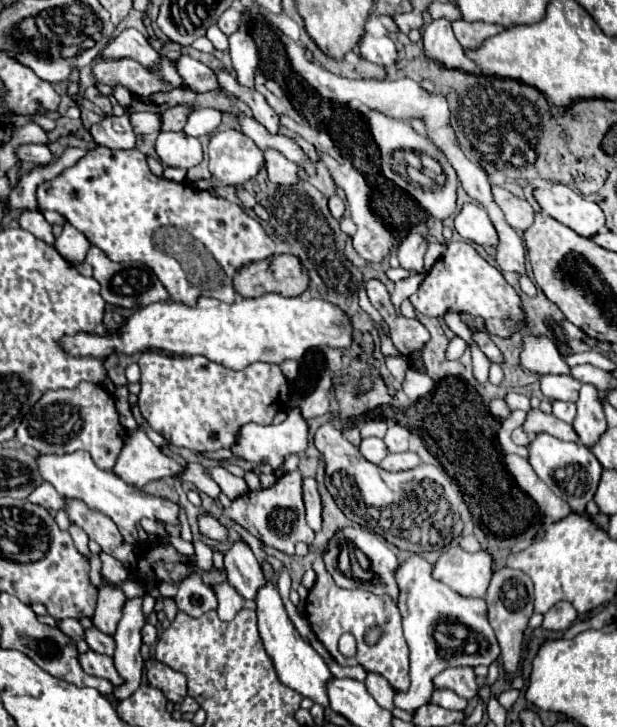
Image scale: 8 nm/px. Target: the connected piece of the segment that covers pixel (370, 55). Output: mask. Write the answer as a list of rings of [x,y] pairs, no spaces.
[[[370,32],[362,34],[362,40],[358,44],[360,56],[368,62],[374,62],[378,66],[390,66],[396,60],[396,48],[394,42],[388,36],[376,38]]]

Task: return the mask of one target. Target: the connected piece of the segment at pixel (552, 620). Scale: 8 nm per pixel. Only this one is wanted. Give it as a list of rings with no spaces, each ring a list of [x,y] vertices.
[[[556,602],[546,614],[544,614],[544,622],[542,626],[546,630],[566,630],[574,624],[574,620],[578,618],[576,608],[570,602]]]

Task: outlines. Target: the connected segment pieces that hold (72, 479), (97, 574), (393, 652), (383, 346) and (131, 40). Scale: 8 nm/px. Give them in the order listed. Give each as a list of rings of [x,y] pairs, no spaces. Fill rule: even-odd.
[[[84,450],[60,454],[60,456],[58,454],[40,454],[36,458],[36,464],[38,464],[38,472],[40,472],[42,480],[50,482],[62,496],[78,498],[78,500],[86,502],[92,510],[106,514],[118,526],[118,530],[126,542],[138,542],[136,526],[138,526],[140,518],[158,518],[162,522],[178,522],[178,506],[174,502],[170,502],[166,498],[158,498],[158,496],[148,496],[140,488],[130,486],[124,480],[120,480],[114,472],[100,470],[92,462],[90,454]]]
[[[91,555],[90,562],[92,562],[92,570],[90,570],[90,582],[92,582],[92,586],[100,588],[102,564],[100,562],[99,556]]]
[[[316,558],[312,568],[316,572],[316,584],[312,586],[312,590],[308,592],[308,598],[306,598],[306,618],[308,618],[314,634],[318,636],[318,640],[330,652],[330,656],[340,666],[360,664],[368,672],[376,672],[376,674],[384,676],[396,692],[406,692],[408,686],[410,686],[410,678],[408,678],[408,656],[410,656],[410,650],[408,650],[406,638],[402,634],[400,610],[392,602],[392,598],[376,596],[376,594],[372,594],[368,590],[360,590],[360,588],[344,590],[344,588],[336,586],[332,576],[324,570],[322,558]],[[370,628],[380,628],[382,630],[382,636],[372,646],[364,640],[364,636],[366,636],[366,632]],[[344,632],[350,632],[356,638],[356,644],[358,644],[356,658],[344,658],[338,652],[338,638]]]
[[[374,322],[374,326],[376,326],[376,328],[378,328],[378,332],[380,332],[380,350],[382,350],[382,354],[384,354],[384,356],[388,356],[388,354],[400,354],[400,352],[392,346],[392,340],[382,332],[380,324],[378,324],[378,322]]]
[[[126,28],[112,44],[104,48],[104,56],[112,58],[132,58],[144,68],[160,70],[160,54],[148,44],[146,36],[134,28]]]

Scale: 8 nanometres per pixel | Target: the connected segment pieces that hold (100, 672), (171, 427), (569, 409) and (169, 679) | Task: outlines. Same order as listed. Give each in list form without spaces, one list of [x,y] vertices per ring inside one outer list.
[[[88,650],[88,652],[80,654],[78,660],[80,660],[80,666],[82,666],[88,674],[106,678],[106,680],[110,680],[112,684],[120,682],[120,676],[116,674],[116,668],[114,668],[114,662],[112,662],[110,656],[98,654],[98,652],[94,652],[94,650]]]
[[[144,352],[138,366],[142,372],[138,394],[142,416],[164,440],[194,452],[228,448],[244,422],[272,424],[276,412],[289,401],[288,380],[278,364],[254,362],[244,370],[228,370],[204,356]]]
[[[556,400],[552,402],[552,414],[560,420],[564,420],[566,424],[572,424],[574,418],[576,418],[576,404],[574,402],[562,402],[562,400]]]
[[[148,646],[140,648],[142,658],[146,662],[146,674],[148,674],[148,684],[162,690],[162,694],[166,696],[166,700],[170,702],[182,702],[186,696],[186,678],[184,674],[164,666],[162,662],[150,658],[148,654]]]

